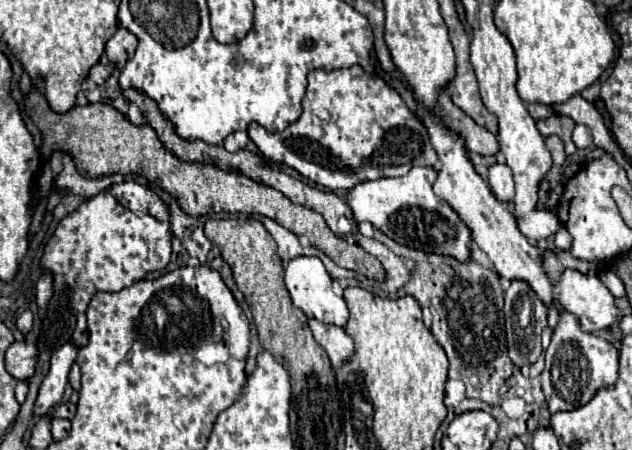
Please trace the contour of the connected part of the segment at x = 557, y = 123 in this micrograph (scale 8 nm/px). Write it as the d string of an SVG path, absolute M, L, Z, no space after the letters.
M552 115L550 119L538 121L538 131L542 133L542 137L558 135L564 141L568 155L572 155L576 151L576 145L572 143L572 129L574 129L574 121L570 117L562 117L562 115Z

